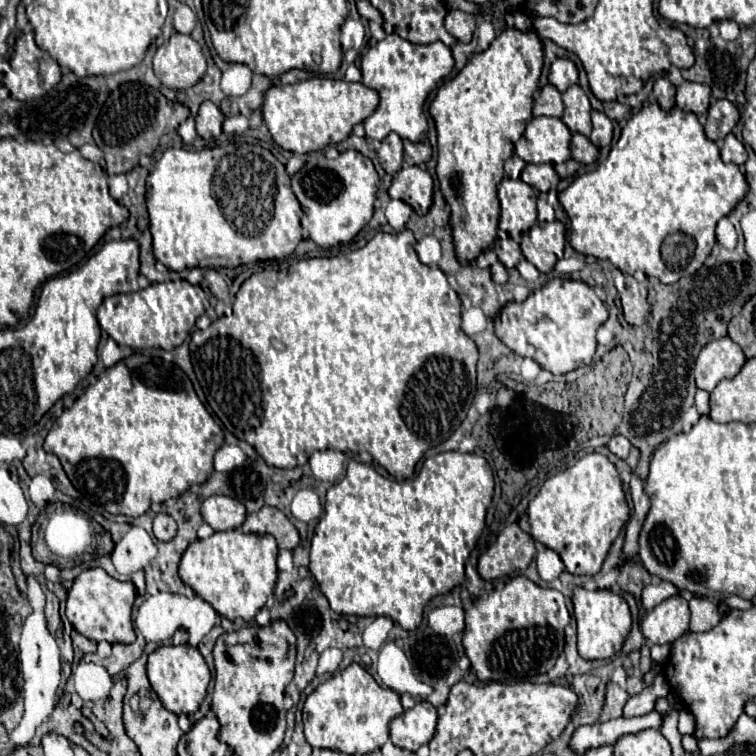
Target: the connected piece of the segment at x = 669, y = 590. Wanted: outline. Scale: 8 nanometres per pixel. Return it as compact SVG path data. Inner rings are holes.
M662 580L654 582L654 584L644 588L644 592L642 592L642 606L646 610L652 610L656 604L660 604L662 600L666 600L670 596L676 596L678 592L680 590L672 582L662 582Z

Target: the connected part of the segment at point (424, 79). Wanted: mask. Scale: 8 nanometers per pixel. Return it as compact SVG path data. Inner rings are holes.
M388 34L376 46L362 56L362 84L380 94L380 104L372 116L364 120L366 136L384 140L390 132L410 142L422 142L428 134L428 120L424 114L424 102L436 84L446 78L454 68L452 50L442 42L412 44L396 34Z

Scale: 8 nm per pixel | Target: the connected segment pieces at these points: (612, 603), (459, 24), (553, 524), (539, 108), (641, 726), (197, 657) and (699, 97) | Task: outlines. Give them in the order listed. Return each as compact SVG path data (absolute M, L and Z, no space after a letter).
M574 588L574 618L578 624L578 652L586 660L606 660L616 656L632 628L632 614L628 602L614 590L586 590Z
M450 10L448 16L444 18L444 26L448 28L448 32L452 32L452 36L458 42L468 44L472 40L474 28L476 28L476 18L462 10Z
M586 454L572 468L548 478L528 506L530 534L560 554L570 574L596 574L610 544L628 522L630 508L616 466L604 454Z
M546 84L534 102L532 114L534 116L556 116L556 118L560 118L562 112L564 112L564 106L562 106L562 98L560 98L558 88L552 88L552 84Z
M656 710L638 718L616 718L610 722L602 722L602 724L592 724L592 726L580 726L572 740L570 740L570 748L576 752L586 752L590 748L596 746L606 746L606 744L614 744L620 736L624 734L636 734L640 730L648 730L648 728L660 728L662 724L662 714L658 714Z
M190 644L162 646L148 658L148 680L154 692L160 696L164 708L174 714L192 714L198 710L200 702L206 696L206 688L210 684L210 670L198 648Z
M686 80L676 90L676 104L684 112L692 112L696 116L704 116L708 106L710 106L710 86Z

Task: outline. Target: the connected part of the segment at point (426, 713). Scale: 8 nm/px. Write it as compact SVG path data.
M422 700L392 720L390 738L398 748L416 752L422 744L428 744L432 740L436 734L436 722L436 708L428 700Z

